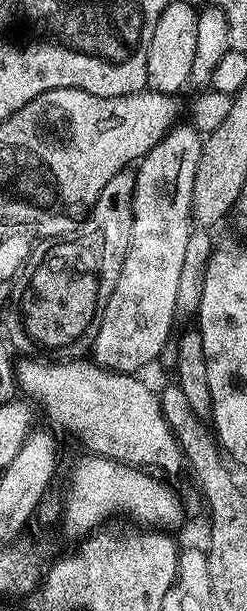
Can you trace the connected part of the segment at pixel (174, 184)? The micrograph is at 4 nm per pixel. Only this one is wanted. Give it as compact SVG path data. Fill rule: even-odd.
M185 124L181 128L179 126L170 130L159 144L155 144L155 148L151 148L151 152L147 152L136 167L131 244L127 248L121 275L119 280L115 280L115 288L107 300L107 308L101 317L101 327L91 347L92 361L114 374L141 372L148 362L153 362L156 358L158 361L170 345L169 333L173 330L173 318L178 315L175 308L175 291L191 233L195 168L199 168L202 141L202 135L198 134L192 125Z

